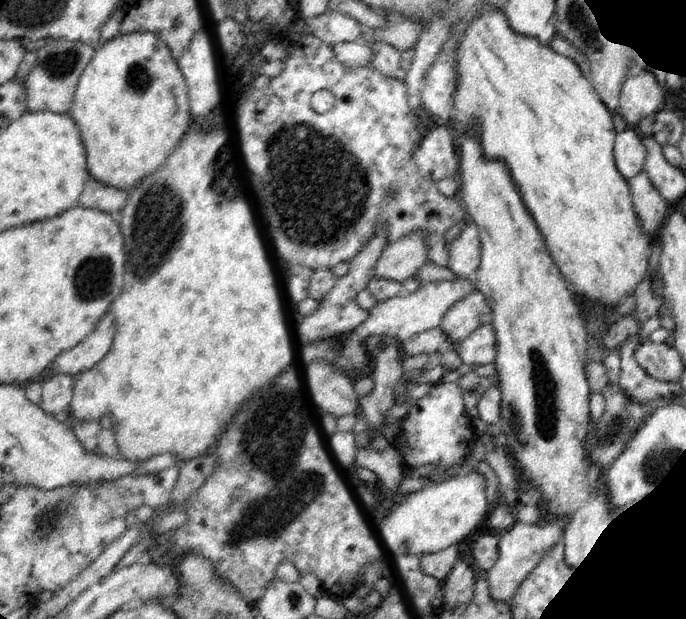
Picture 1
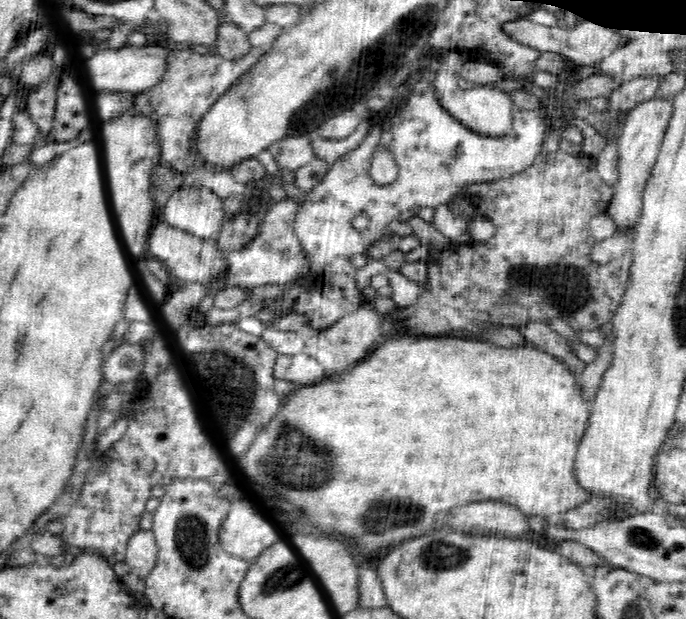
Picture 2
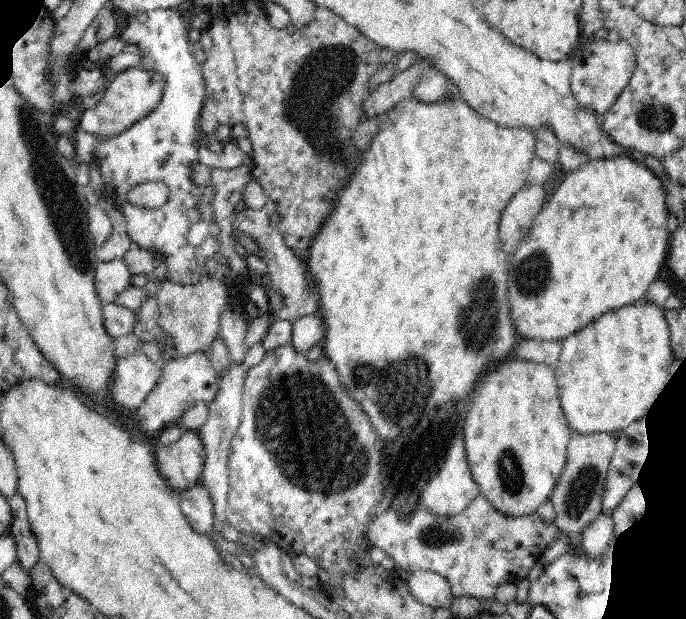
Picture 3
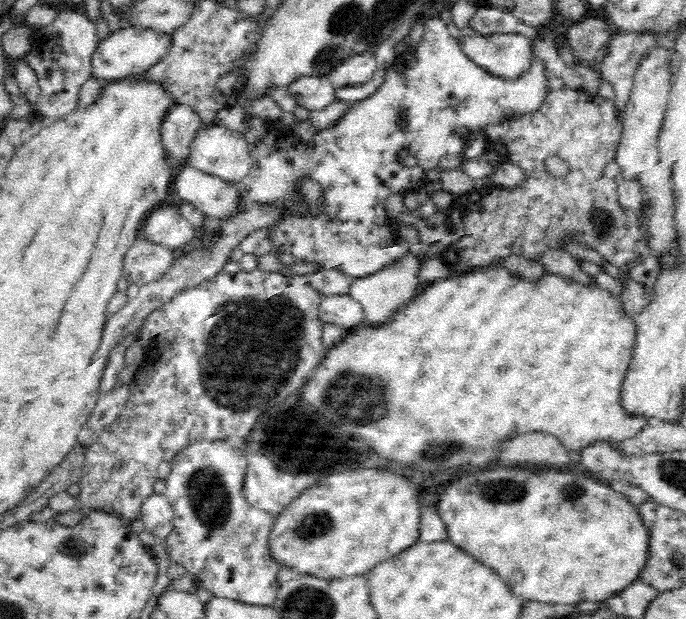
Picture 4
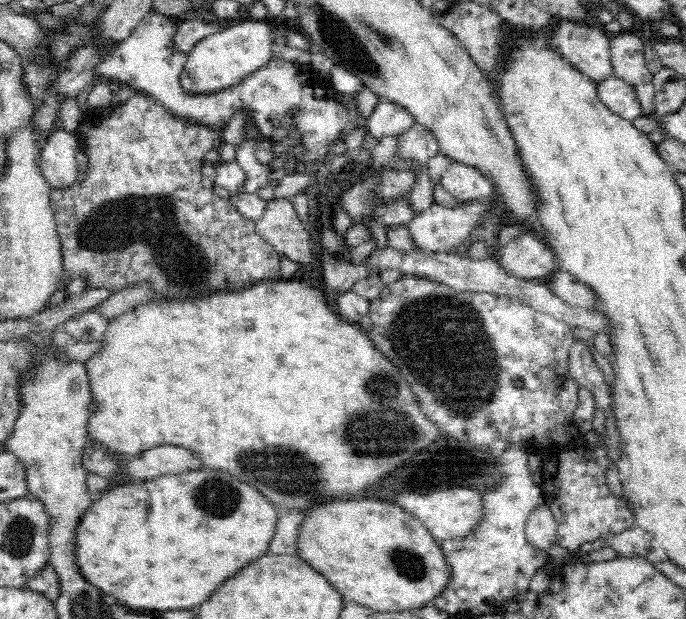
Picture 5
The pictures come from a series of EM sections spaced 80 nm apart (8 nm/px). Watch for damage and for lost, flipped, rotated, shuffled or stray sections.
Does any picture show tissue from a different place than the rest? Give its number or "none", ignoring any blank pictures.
none

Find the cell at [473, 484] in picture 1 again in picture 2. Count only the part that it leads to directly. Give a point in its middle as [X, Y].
[490, 112]

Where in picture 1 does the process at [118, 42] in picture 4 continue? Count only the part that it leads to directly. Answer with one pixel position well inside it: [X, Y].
[627, 151]

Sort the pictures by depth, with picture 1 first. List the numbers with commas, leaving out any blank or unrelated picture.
1, 5, 3, 2, 4

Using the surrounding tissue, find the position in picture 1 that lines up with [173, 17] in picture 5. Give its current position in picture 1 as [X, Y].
[443, 587]

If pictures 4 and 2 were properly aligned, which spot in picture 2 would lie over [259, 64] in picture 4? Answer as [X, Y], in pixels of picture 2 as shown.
[239, 117]

